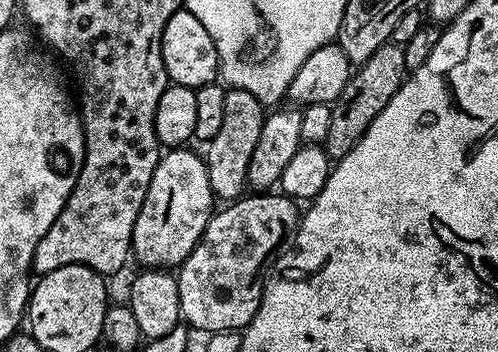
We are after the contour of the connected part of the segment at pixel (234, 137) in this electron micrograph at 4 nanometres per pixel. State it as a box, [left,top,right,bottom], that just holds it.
[204,87,266,201]

